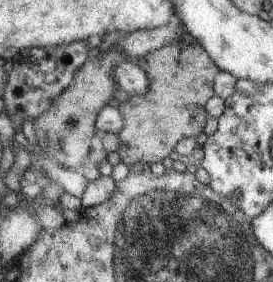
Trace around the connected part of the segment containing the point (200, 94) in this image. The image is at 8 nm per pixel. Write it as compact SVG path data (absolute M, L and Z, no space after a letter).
M174 40L172 43L150 52L148 55L138 59L137 64L148 74L151 81L151 88L145 96L131 96L128 101L120 104L119 110L124 114L125 126L119 133L118 153L120 161L128 167L137 163L151 164L157 161L164 161L166 157L174 152L174 147L184 137L198 137L205 131L209 113L206 104L217 94L215 81L220 75L221 69L214 63L213 58L204 46L199 43L188 44L183 40Z

